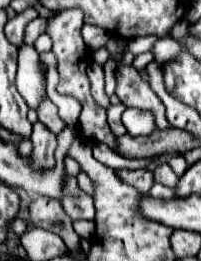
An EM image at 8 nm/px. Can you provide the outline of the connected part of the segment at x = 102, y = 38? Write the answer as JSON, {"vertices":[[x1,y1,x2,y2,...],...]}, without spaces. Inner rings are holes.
{"vertices":[[83,26,83,38,85,38,85,44,89,46,89,48,101,48,101,46,105,46,105,42,111,38,105,30,101,30,101,28,95,28,95,26]]}

